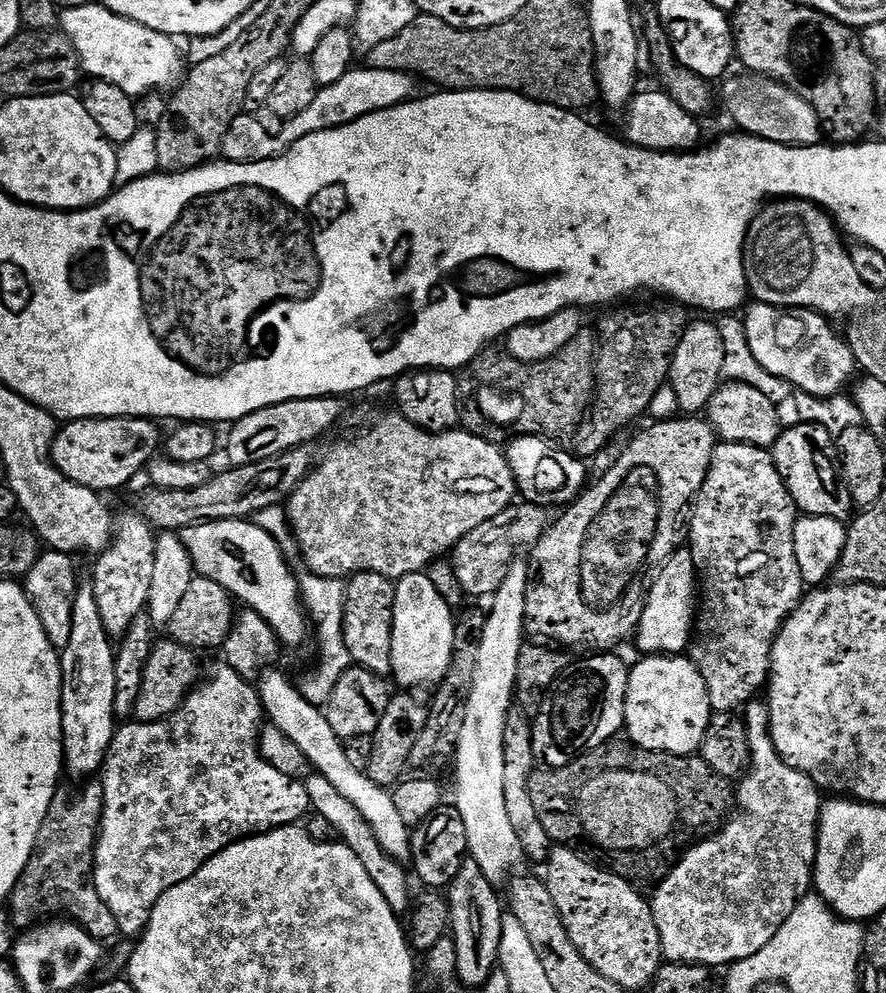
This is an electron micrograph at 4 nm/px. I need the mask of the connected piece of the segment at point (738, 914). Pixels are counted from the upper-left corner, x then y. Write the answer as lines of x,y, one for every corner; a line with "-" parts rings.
749,703
742,712
742,719
748,731
752,758
746,775
738,784
738,811
715,834
691,845
677,860
676,865
668,871
667,876
655,885
656,893
650,896
652,917
658,926
660,950
663,959
673,964
703,964
709,969
715,970
715,968
722,967
721,969
723,969
725,966
737,964
740,960
758,954
758,950
762,950
762,946
766,946
770,942
770,938
774,938
774,934
778,934
778,930
782,930
786,918
790,918
790,914
794,914
794,910
800,904
800,899
806,895
810,888
810,870
816,867
816,842
818,839
820,809
822,807
822,799
820,800
822,792
805,772
799,772
785,764
784,759
780,757
774,746
772,736
768,732
767,703
756,703

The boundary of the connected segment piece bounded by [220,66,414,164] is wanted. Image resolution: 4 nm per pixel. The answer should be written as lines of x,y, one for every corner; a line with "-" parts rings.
367,66
353,67
351,72
338,78
330,86
321,88
320,93
310,102
307,110
302,110
293,120
286,120
282,134
270,137
262,130
261,123
255,115
242,114
230,122
230,130
226,130
226,138
222,138
220,156
226,160
234,160
237,164
247,164
254,160
273,160
282,156
302,138
310,134
318,134
322,130
334,130
338,126
346,126
366,114
381,112
413,99
413,77
406,72
394,70
374,70

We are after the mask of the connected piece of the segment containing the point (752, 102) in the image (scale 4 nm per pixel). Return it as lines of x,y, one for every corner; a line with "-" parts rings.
729,75
723,81
724,108
732,115
741,133
779,144
793,144
796,148
808,148
811,144
821,143
822,129
818,114
801,96
791,92
785,84
769,80
767,76
743,75

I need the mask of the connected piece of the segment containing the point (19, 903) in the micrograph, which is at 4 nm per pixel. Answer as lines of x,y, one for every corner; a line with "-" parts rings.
96,778
72,787
76,788
57,788
50,802
50,810
46,810
46,818
38,830
30,862
26,862
26,870
22,870
10,897
10,919
17,929
27,930
41,923
42,918
67,918
87,930
95,940
107,942
112,935
117,935
116,919
114,914
110,914
110,906
102,902
96,883
92,881
92,866
96,863
96,838
104,813
104,788

